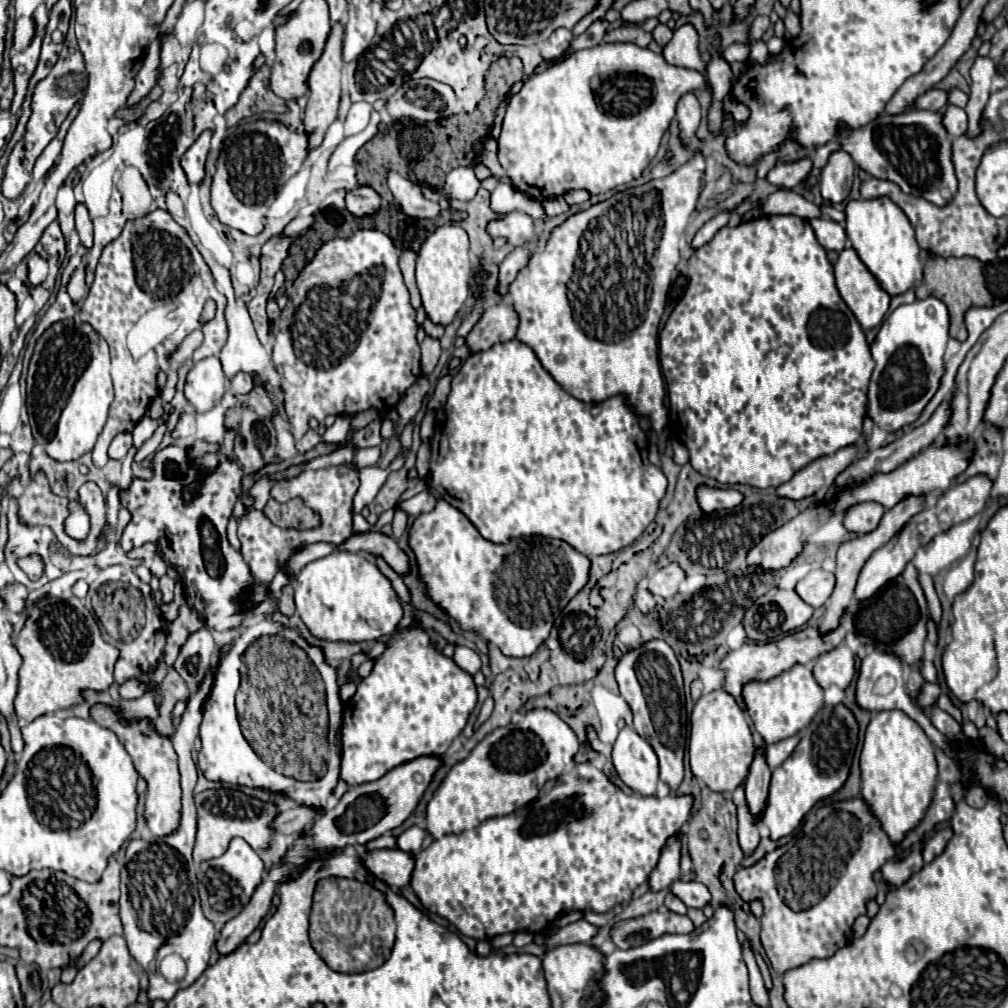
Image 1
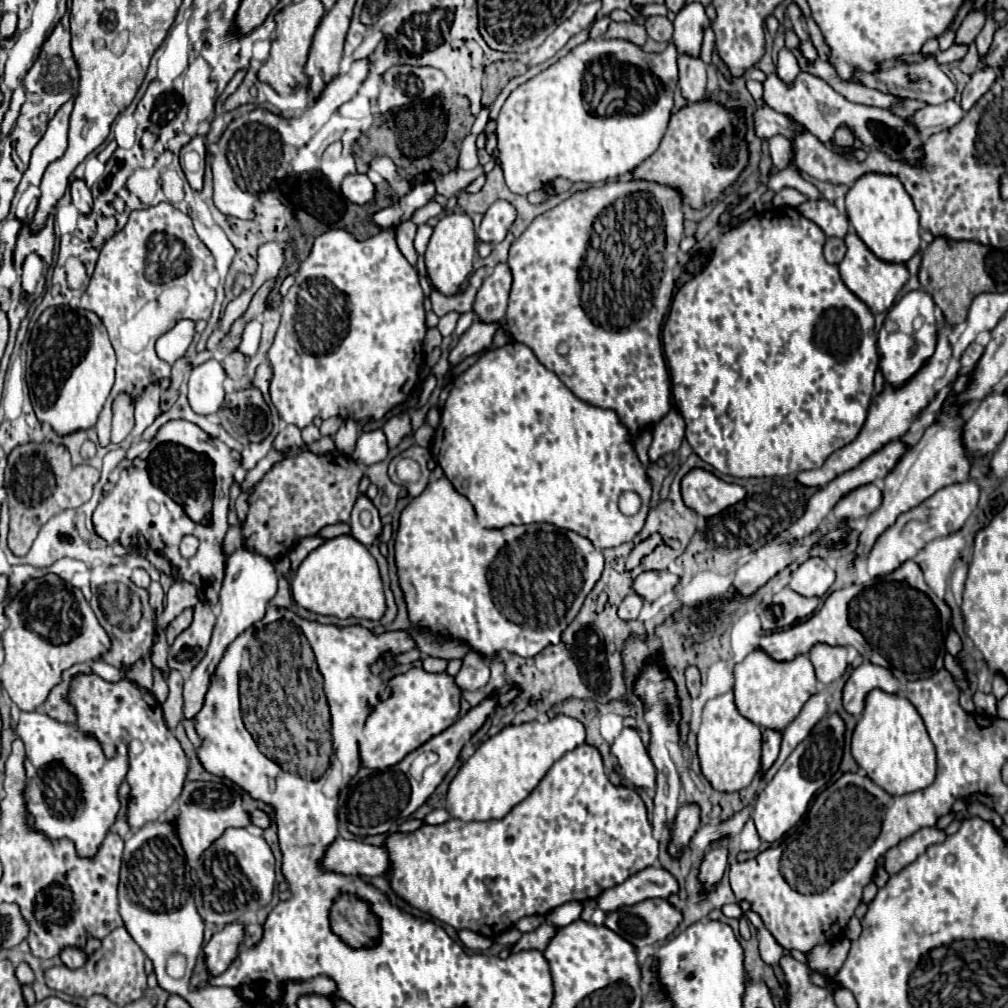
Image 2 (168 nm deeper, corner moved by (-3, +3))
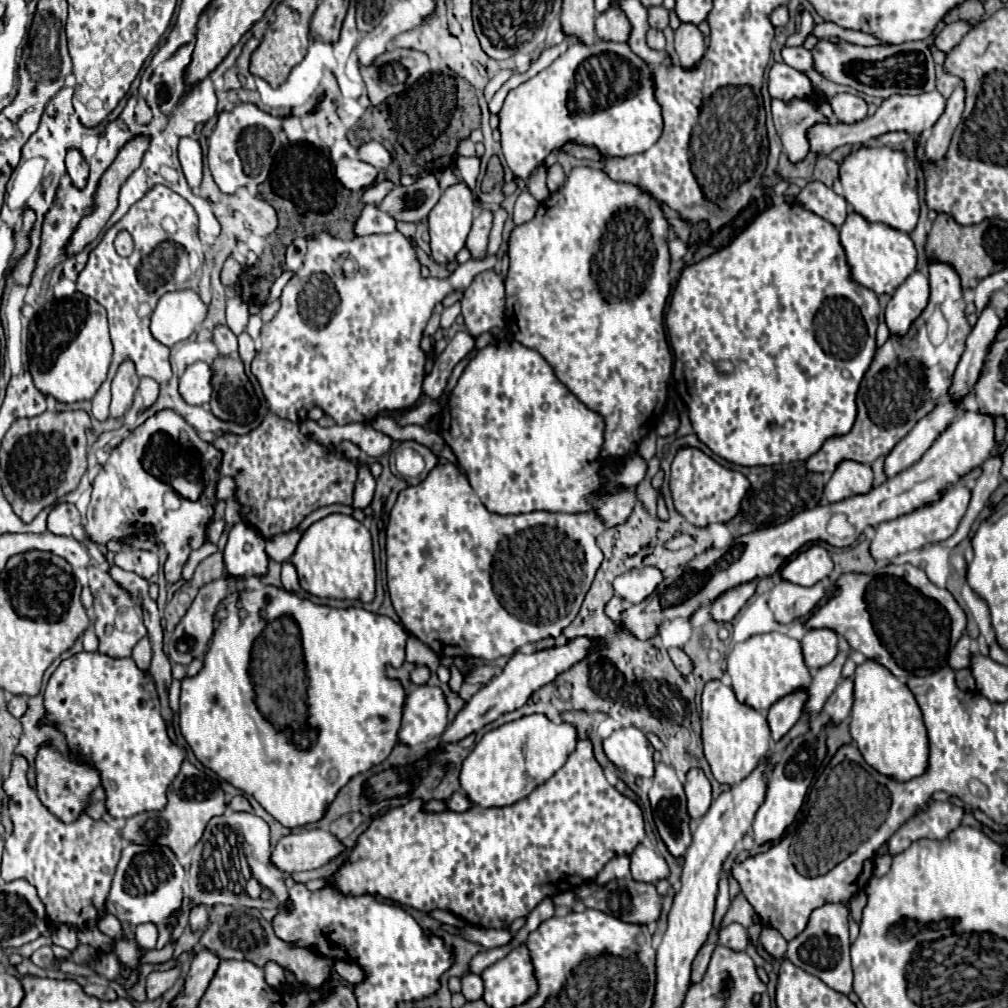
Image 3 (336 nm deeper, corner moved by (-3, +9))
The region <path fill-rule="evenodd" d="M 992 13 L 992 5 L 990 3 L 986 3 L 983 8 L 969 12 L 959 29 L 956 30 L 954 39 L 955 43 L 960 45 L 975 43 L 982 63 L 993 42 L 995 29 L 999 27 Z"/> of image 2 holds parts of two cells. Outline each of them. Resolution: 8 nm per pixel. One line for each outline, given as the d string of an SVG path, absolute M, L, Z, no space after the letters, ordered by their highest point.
M986 3L984 7L985 11L987 11L987 20L985 27L981 29L981 32L979 35L977 35L977 39L974 40L975 47L977 47L979 59L982 63L984 61L984 57L987 56L989 48L993 42L995 29L999 27L992 15L992 5L990 3Z
M985 7L969 12L959 29L956 30L955 43L960 45L971 45L971 43L974 43L981 29L985 27L986 20L987 11L985 11Z

